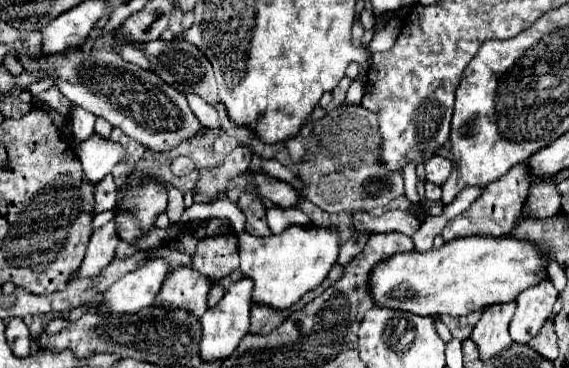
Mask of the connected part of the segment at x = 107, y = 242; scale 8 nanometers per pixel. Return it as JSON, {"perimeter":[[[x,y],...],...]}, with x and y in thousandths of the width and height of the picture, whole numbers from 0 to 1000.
{"perimeter":[[[193,601],[183,617],[169,622],[158,644],[151,693],[144,720],[137,726],[134,753],[165,753],[200,704],[200,677],[207,666],[207,639],[204,639],[204,606]]]}

